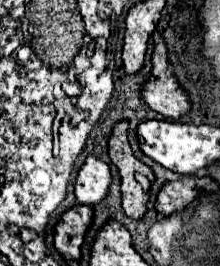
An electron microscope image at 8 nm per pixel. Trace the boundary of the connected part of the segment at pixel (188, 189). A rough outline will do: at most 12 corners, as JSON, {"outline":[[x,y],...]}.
{"outline":[[190,176],[166,182],[156,210],[162,216],[182,212],[198,196]]}

